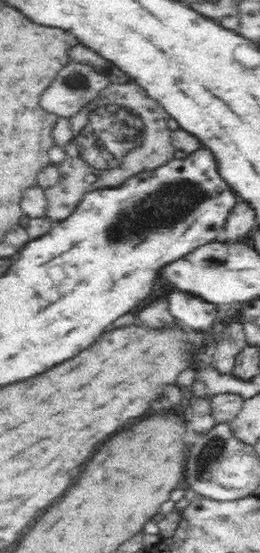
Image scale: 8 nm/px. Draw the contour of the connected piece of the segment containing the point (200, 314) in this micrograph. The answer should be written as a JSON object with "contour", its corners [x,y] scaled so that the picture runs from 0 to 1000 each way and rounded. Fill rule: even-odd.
{"contour":[[[658,524],[642,528],[642,546],[658,568],[712,590],[812,593],[827,579],[827,552],[750,532],[704,524]]]}

